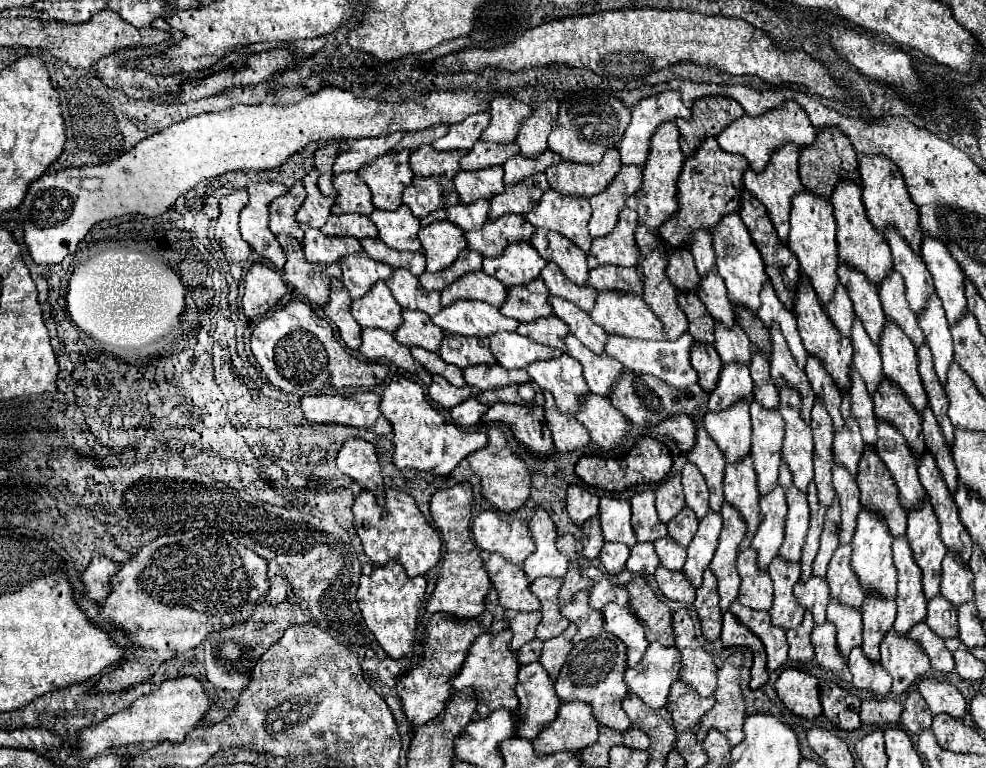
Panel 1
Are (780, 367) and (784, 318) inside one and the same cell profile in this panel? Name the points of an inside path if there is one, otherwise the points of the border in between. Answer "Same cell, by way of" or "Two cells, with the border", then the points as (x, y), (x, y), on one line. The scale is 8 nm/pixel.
Two cells, with the border (769, 329), (773, 322), (779, 325), (789, 350), (795, 357), (797, 366), (800, 369), (804, 369)

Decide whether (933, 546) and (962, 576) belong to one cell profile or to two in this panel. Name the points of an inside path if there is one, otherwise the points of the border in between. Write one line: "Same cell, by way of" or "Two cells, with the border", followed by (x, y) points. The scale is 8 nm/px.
Two cells, with the border (940, 593), (940, 585), (942, 582), (942, 561), (943, 558), (945, 558), (945, 556), (947, 555), (948, 550)

